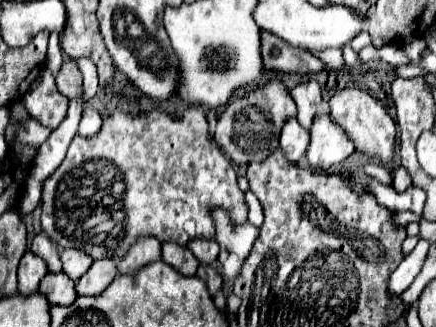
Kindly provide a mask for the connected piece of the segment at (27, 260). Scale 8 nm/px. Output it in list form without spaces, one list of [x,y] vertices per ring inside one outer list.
[[[25,252],[25,256],[19,262],[19,270],[17,270],[17,280],[19,280],[19,294],[33,294],[39,288],[39,282],[43,280],[43,276],[47,274],[47,266],[45,262],[35,256],[33,252]]]

